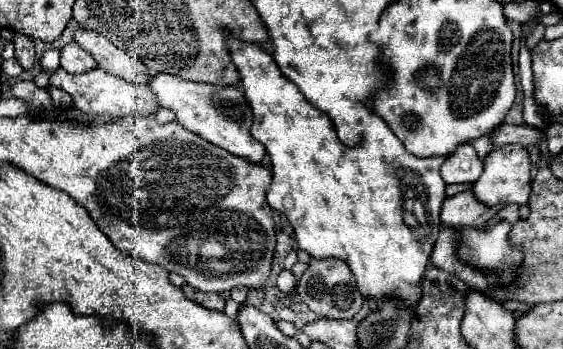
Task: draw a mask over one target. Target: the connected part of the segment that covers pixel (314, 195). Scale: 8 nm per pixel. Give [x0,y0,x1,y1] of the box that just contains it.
[231,38,451,310]

